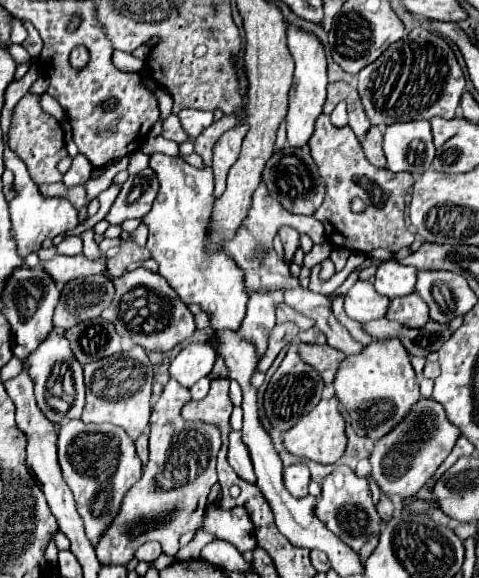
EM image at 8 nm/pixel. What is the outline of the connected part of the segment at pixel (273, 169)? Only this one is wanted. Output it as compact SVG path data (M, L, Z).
M302 147L302 149L282 149L276 151L270 161L264 167L264 181L268 187L268 193L278 199L282 203L282 207L290 213L296 215L314 215L314 211L324 203L326 197L326 183L324 179L320 179L318 167L310 157L310 149Z

